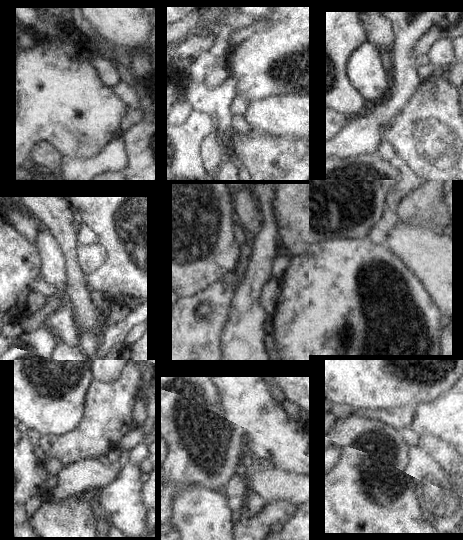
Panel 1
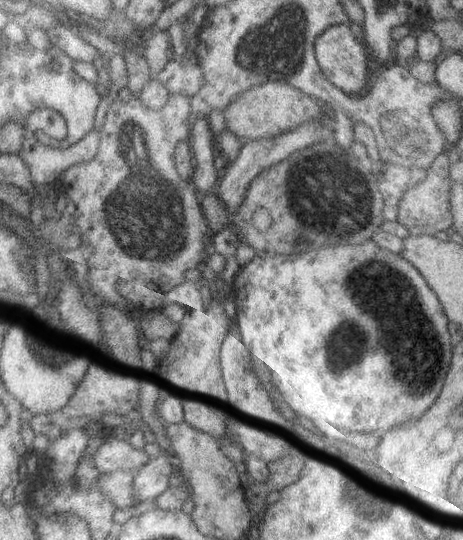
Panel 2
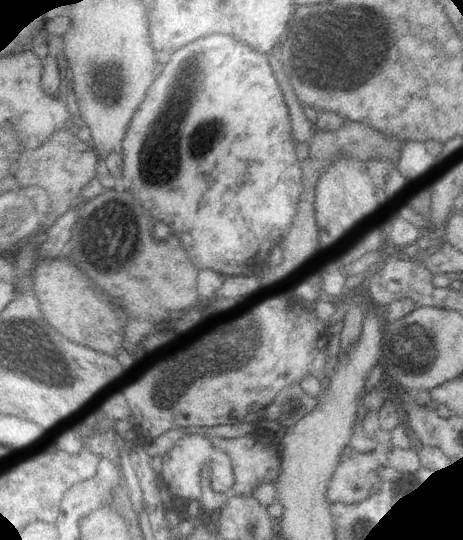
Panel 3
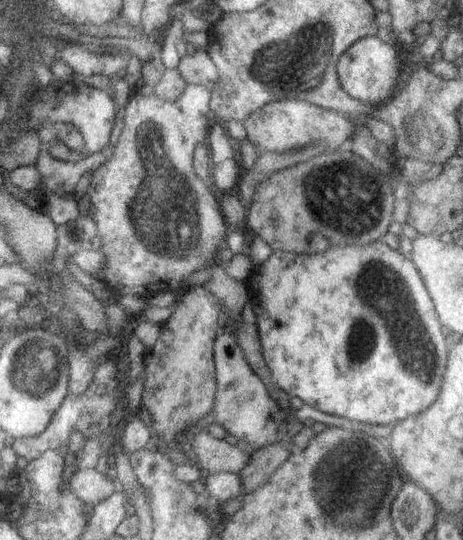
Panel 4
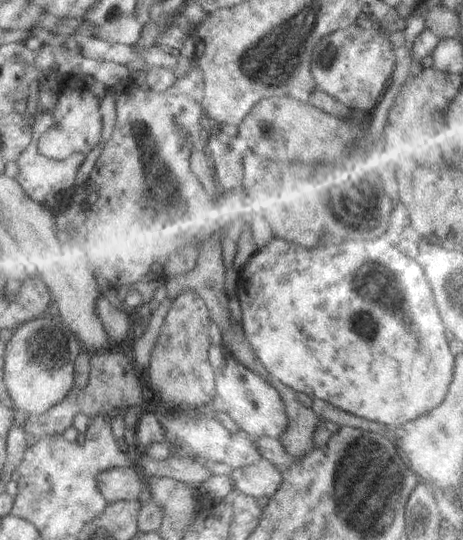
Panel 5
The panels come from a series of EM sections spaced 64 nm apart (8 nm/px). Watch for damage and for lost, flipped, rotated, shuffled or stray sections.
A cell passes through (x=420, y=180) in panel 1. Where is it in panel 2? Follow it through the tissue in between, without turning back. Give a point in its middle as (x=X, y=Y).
(x=396, y=179)

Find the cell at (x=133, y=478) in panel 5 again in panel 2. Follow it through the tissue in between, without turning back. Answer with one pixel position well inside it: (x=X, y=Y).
(x=115, y=456)

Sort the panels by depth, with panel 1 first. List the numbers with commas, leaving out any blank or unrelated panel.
1, 2, 4, 3, 5

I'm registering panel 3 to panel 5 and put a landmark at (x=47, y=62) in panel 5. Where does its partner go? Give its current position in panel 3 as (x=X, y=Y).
(x=168, y=529)

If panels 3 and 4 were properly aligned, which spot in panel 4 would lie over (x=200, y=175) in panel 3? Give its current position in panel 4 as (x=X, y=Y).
(x=335, y=309)

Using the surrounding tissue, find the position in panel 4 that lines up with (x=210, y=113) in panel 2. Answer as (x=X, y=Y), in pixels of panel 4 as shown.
(x=229, y=115)

